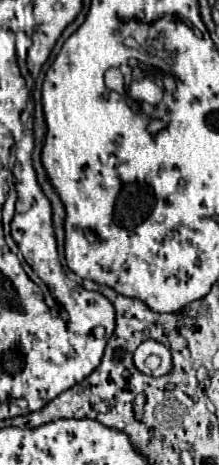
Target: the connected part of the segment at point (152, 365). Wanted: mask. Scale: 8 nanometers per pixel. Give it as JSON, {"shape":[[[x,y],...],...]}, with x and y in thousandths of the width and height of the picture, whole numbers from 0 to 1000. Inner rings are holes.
{"shape":[[[671,729],[671,733],[653,733],[616,751],[607,781],[616,781],[616,789],[653,806],[699,806],[699,811],[772,802],[781,789],[790,789],[790,781],[781,781],[781,755],[744,738],[726,738],[708,729]]]}

